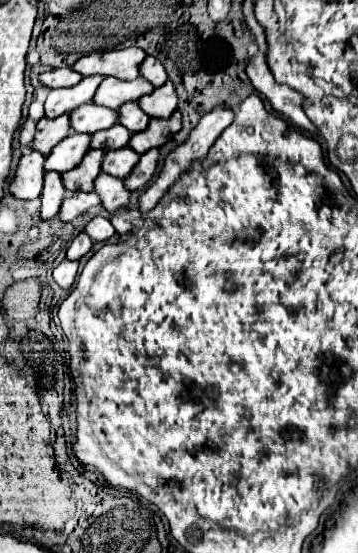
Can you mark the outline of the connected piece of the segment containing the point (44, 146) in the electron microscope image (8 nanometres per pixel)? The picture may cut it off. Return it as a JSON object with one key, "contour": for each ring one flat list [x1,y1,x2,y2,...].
{"contour":[[69,115,57,117,57,119,41,119,37,123,37,133,33,139,33,145,29,145,31,149,37,149,43,157,47,157,51,153,51,149,63,141,67,135,71,133,69,127]]}

